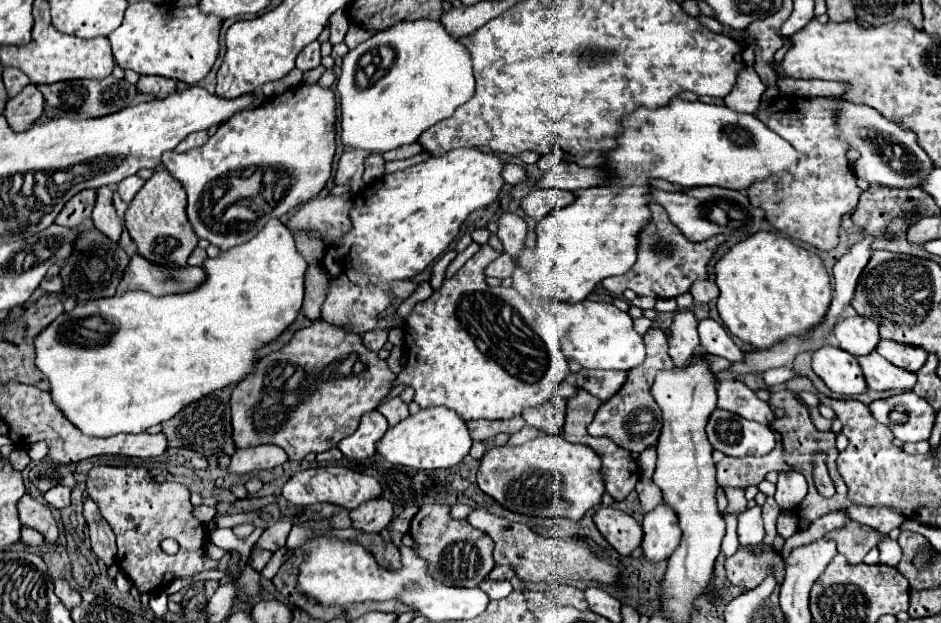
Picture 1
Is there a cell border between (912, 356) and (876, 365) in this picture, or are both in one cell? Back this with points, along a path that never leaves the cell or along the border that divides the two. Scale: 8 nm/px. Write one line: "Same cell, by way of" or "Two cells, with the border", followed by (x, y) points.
Two cells, with the border (876, 350), (877, 353), (879, 353), (879, 355), (885, 357), (885, 359), (893, 363), (893, 365), (901, 367), (902, 370), (917, 372)

